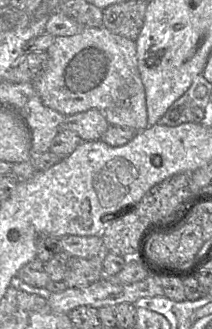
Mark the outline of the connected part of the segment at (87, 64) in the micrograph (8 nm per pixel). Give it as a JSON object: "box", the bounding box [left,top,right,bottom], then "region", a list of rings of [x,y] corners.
{"box":[33,26,149,132],"region":[[[103,26],[84,28],[73,36],[55,37],[47,54],[46,68],[33,81],[34,88],[45,106],[64,116],[96,109],[106,118],[110,126],[128,128],[135,132],[140,132],[149,126],[146,93],[138,69],[135,41],[116,35]]]}

